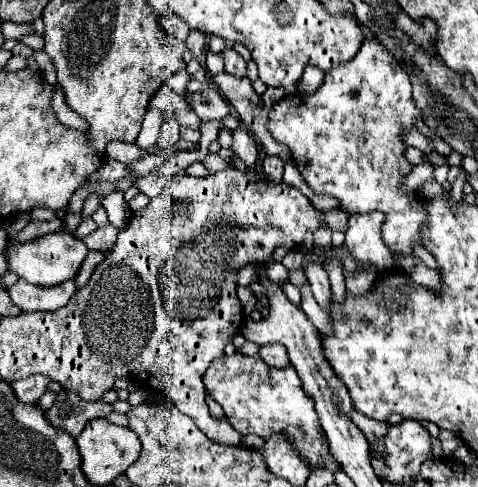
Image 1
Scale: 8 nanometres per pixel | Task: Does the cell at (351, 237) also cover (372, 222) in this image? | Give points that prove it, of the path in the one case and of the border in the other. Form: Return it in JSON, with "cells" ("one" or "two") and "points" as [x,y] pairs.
{"cells":"one","points":[[361,231]]}

